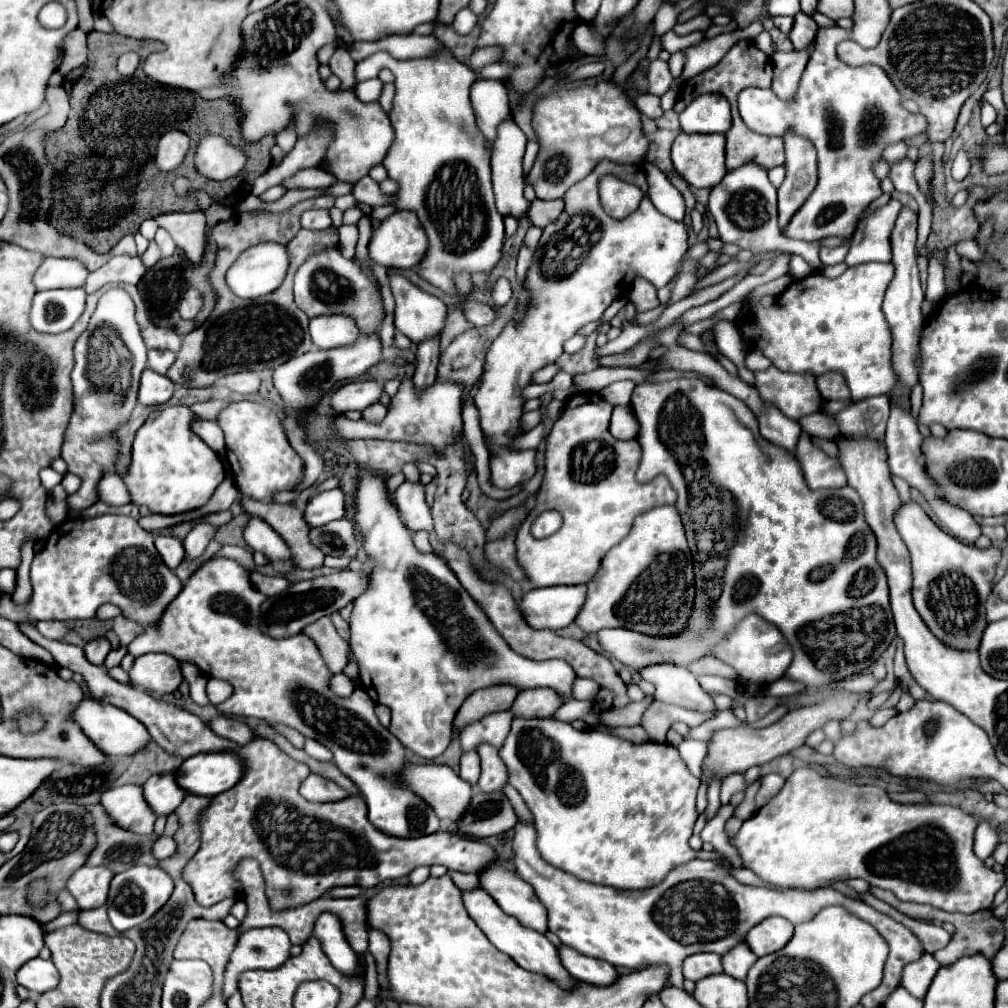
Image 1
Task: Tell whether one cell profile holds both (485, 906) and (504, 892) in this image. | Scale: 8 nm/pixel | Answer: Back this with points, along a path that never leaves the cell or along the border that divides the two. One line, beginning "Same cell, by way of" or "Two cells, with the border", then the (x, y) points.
Two cells, with the border (481, 887), (481, 889), (484, 889), (491, 895), (505, 913), (516, 917), (521, 925), (545, 934)

